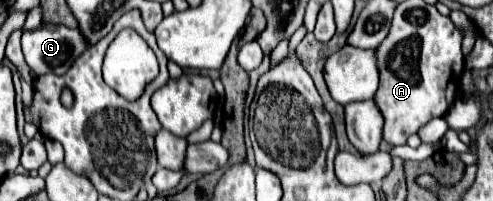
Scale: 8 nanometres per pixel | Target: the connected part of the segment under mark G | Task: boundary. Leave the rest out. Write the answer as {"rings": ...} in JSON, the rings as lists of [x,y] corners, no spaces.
{"rings":[[[44,24],[22,34],[22,52],[34,74],[54,72],[62,76],[88,48],[90,44],[80,28],[68,28],[64,24]]]}

